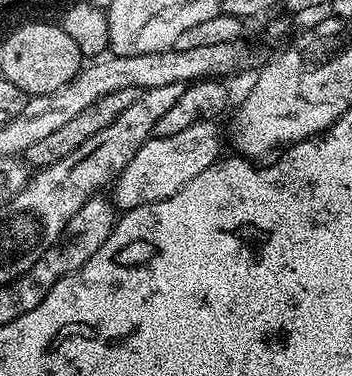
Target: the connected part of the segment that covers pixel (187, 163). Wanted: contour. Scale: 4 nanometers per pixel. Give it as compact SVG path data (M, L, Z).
M199 121L186 127L186 131L178 131L178 135L149 137L142 147L138 147L134 159L126 163L126 167L114 182L114 204L117 210L127 211L166 199L174 195L174 191L182 191L182 187L186 187L186 183L194 179L194 175L202 175L206 167L221 160L218 126L216 121Z

